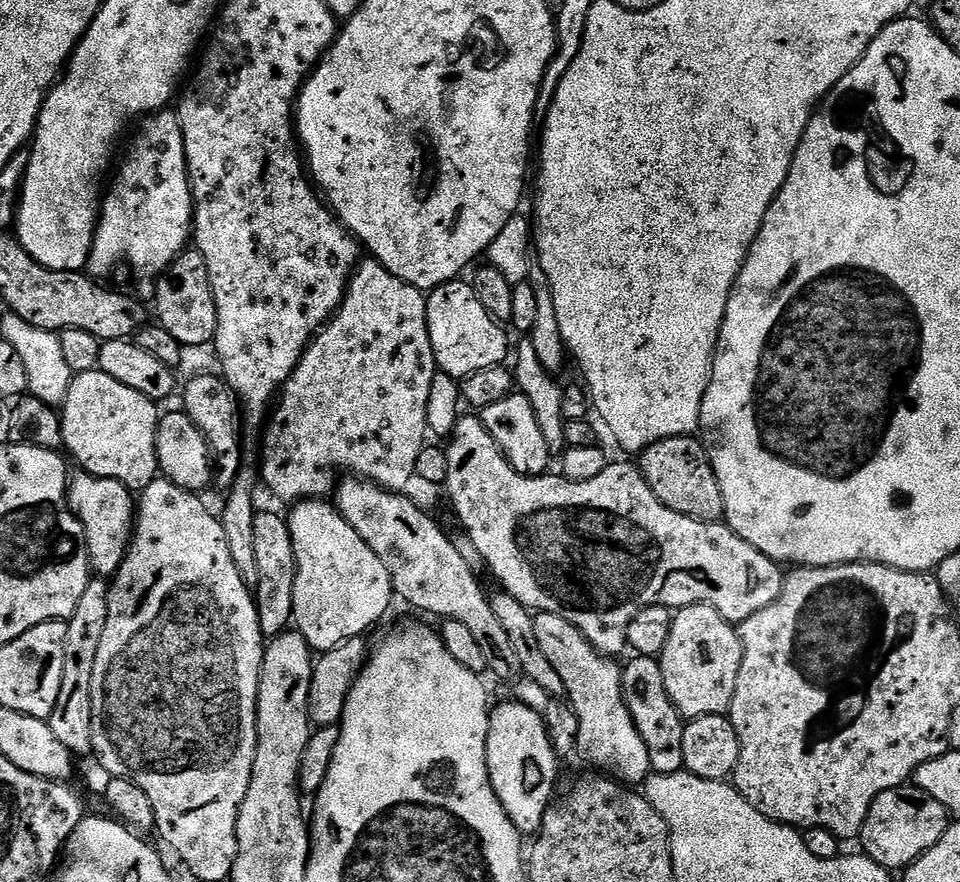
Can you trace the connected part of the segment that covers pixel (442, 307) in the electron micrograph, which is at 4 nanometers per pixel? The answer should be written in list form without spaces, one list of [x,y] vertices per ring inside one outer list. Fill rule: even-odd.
[[[457,278],[439,284],[427,293],[428,333],[430,346],[434,350],[436,367],[439,371],[450,375],[457,382],[478,370],[486,370],[490,366],[504,364],[509,359],[508,336],[503,332],[501,321],[486,314],[486,306],[478,302],[478,294],[474,294],[471,283]]]

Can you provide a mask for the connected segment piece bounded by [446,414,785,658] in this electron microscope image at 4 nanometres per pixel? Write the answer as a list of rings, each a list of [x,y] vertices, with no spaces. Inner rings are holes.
[[[464,414],[459,417],[456,425],[453,426],[450,439],[447,441],[447,443],[449,444],[446,444],[446,451],[448,454],[448,482],[446,485],[446,491],[448,491],[449,498],[452,499],[452,508],[454,511],[456,511],[457,518],[460,519],[460,523],[458,523],[459,527],[467,531],[470,538],[474,540],[474,546],[478,548],[479,553],[482,554],[482,558],[485,559],[485,562],[487,564],[487,571],[491,573],[491,575],[496,575],[496,580],[498,583],[500,583],[497,585],[499,585],[499,587],[503,589],[503,591],[508,592],[514,598],[518,598],[518,602],[522,602],[530,610],[535,610],[536,612],[549,612],[550,614],[558,614],[562,618],[566,618],[566,622],[570,622],[577,630],[579,630],[582,635],[587,640],[589,640],[604,656],[607,656],[609,658],[620,658],[620,655],[622,655],[623,652],[626,652],[628,627],[630,626],[632,619],[634,619],[634,617],[636,617],[643,608],[658,607],[667,608],[669,610],[679,610],[681,608],[685,608],[686,606],[705,604],[706,606],[710,606],[714,610],[718,610],[718,614],[722,614],[722,618],[726,618],[728,621],[730,621],[731,624],[739,626],[746,618],[750,618],[754,614],[758,614],[758,610],[766,610],[766,606],[770,606],[778,598],[778,594],[780,593],[782,586],[784,585],[785,573],[782,571],[781,565],[777,563],[777,561],[772,560],[766,554],[762,554],[754,546],[750,546],[750,542],[746,542],[743,538],[741,538],[741,536],[738,535],[738,533],[733,532],[732,529],[728,527],[727,523],[695,520],[694,518],[683,516],[682,514],[678,514],[674,510],[667,508],[665,504],[661,502],[658,497],[656,497],[654,490],[650,490],[650,486],[646,483],[646,481],[644,481],[644,475],[640,472],[639,467],[637,467],[635,463],[609,463],[608,467],[602,470],[602,474],[598,474],[598,478],[590,478],[586,482],[574,482],[573,480],[565,480],[563,475],[560,474],[555,474],[556,476],[552,476],[553,474],[545,474],[542,476],[523,476],[522,474],[518,474],[514,469],[512,469],[510,462],[504,456],[504,451],[501,450],[498,445],[496,445],[494,438],[486,430],[486,426],[480,420],[479,415],[468,415],[472,416],[466,416],[466,414]]]

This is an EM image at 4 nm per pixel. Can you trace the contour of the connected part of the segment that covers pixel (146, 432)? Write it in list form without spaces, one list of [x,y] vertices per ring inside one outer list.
[[[99,370],[77,372],[70,382],[70,390],[59,409],[63,447],[67,455],[77,460],[79,467],[90,475],[102,479],[116,479],[131,490],[142,490],[157,479],[160,463],[156,457],[156,431],[160,425],[161,413],[156,412],[157,401],[146,398],[146,394],[138,394],[138,390],[130,390],[130,386],[122,386],[110,374]]]

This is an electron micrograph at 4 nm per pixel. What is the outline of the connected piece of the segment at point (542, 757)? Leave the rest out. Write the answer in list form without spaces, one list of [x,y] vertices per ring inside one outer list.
[[[508,698],[488,714],[486,762],[494,794],[506,810],[510,822],[522,834],[540,831],[544,811],[553,803],[558,757],[548,737],[541,713]]]

